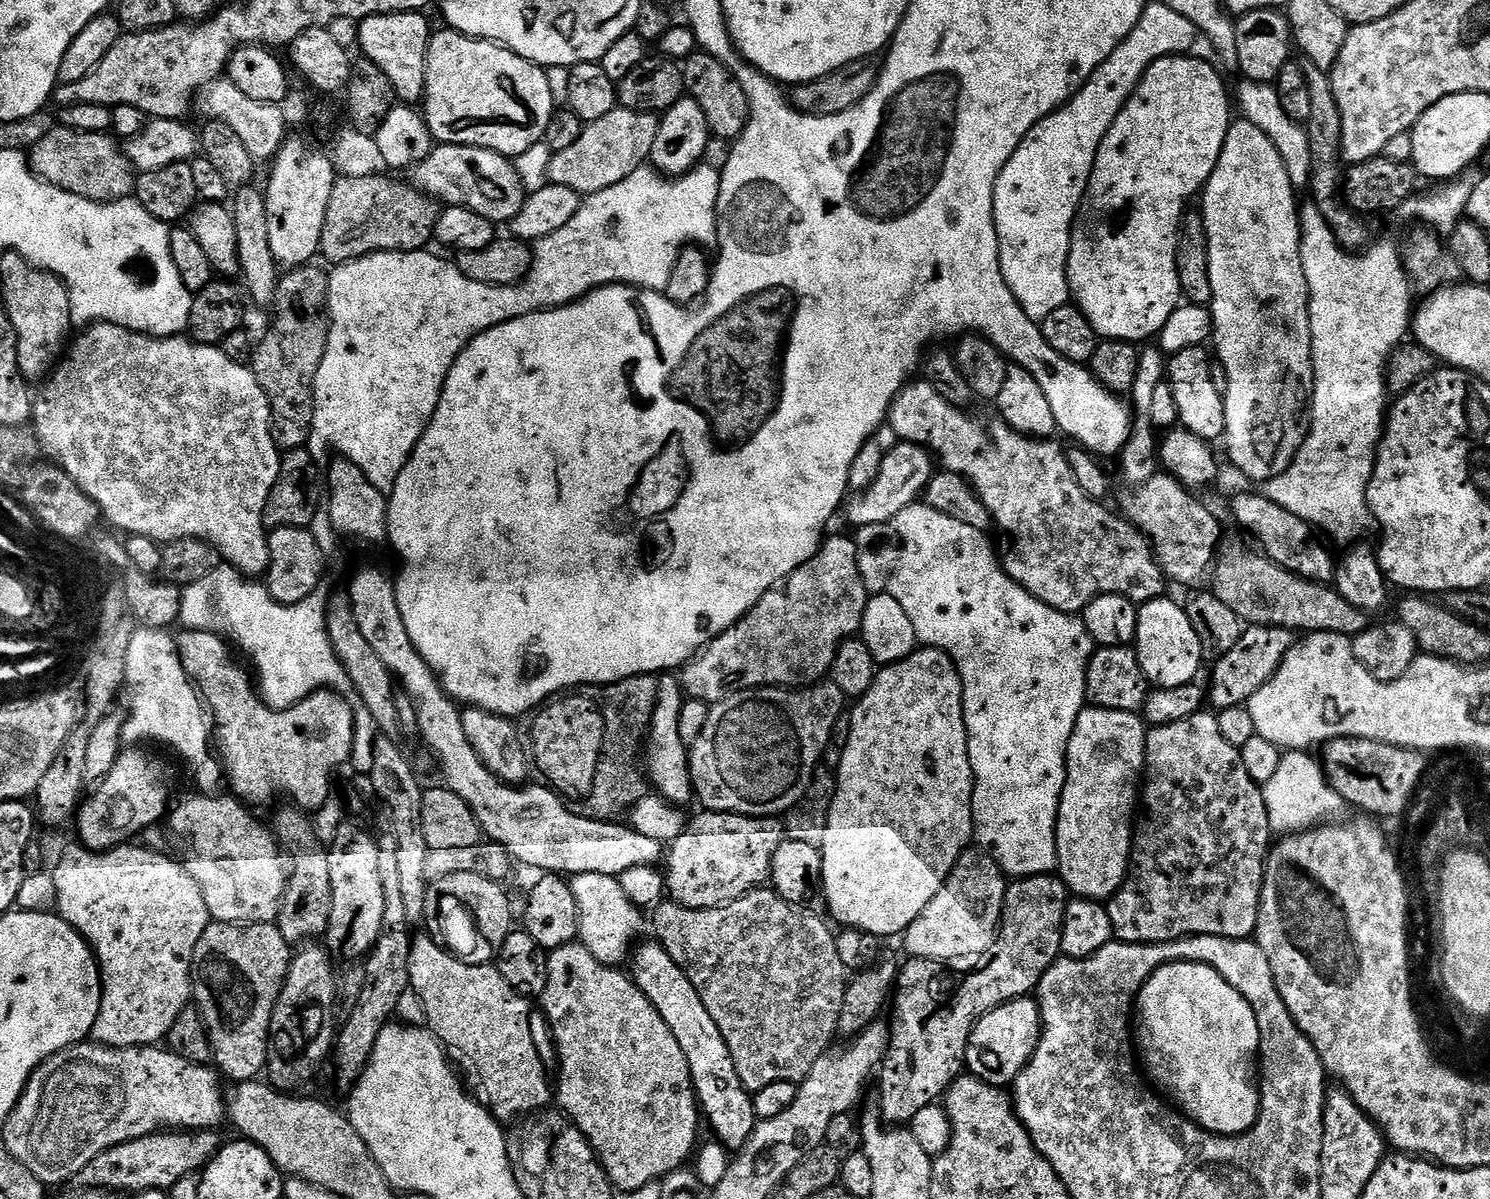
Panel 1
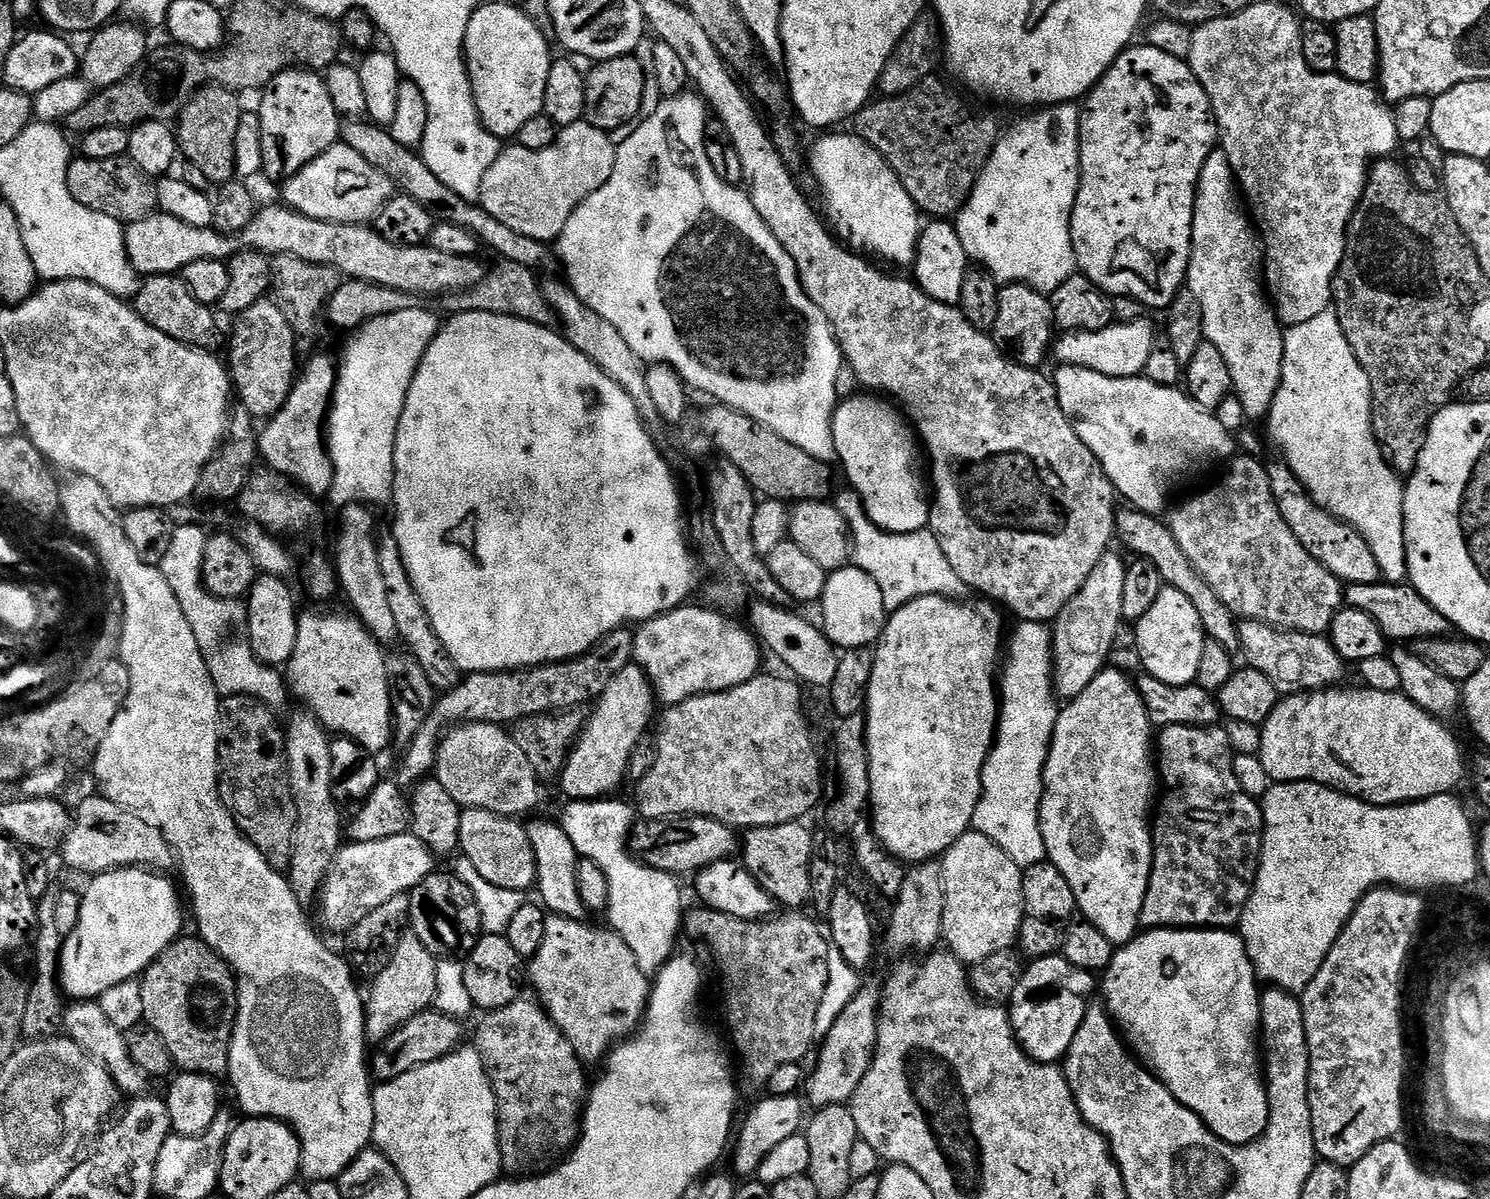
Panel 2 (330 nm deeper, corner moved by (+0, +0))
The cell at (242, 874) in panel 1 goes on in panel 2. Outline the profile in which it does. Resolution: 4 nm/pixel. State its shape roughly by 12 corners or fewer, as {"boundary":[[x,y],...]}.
{"boundary":[[99,794],[74,808],[65,862],[168,870],[162,833]]}

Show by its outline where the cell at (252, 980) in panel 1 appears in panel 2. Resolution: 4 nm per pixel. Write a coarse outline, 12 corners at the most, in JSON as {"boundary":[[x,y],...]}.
{"boundary":[[186,936],[142,973],[180,1072],[228,1075],[236,976]]}

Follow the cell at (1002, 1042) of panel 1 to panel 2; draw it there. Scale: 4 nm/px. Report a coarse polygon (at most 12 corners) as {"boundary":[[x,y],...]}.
{"boundary":[[1060,954],[1033,959],[1010,1001],[1016,1040],[1063,1061],[1098,980]]}

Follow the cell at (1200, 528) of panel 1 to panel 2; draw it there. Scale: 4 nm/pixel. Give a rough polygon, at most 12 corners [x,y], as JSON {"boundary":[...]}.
{"boundary":[[1240,620],[1243,663],[1282,694],[1345,683],[1327,635]]}

